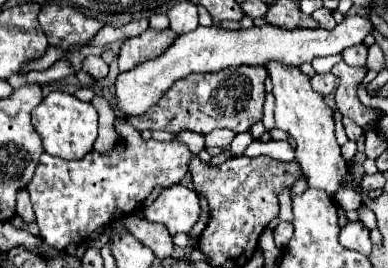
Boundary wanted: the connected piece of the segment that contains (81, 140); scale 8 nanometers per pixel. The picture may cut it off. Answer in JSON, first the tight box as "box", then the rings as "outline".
{"box":[33,91,97,161],"outline":[[[51,91],[33,109],[33,127],[41,135],[45,153],[67,159],[67,161],[83,159],[87,151],[93,149],[93,143],[97,139],[97,111],[91,103],[83,103],[69,93]]]}

